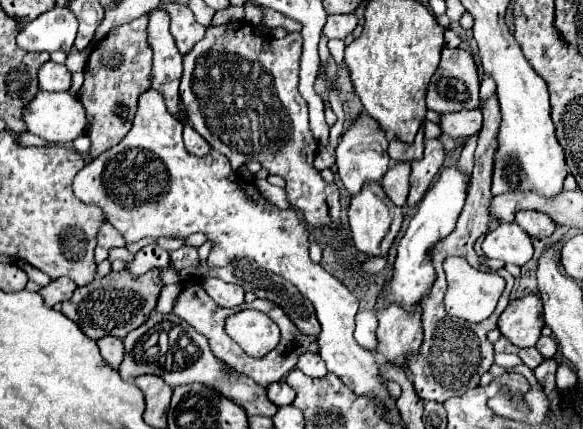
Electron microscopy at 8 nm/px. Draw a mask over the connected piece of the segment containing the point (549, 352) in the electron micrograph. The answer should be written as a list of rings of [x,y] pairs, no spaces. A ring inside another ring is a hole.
[[[542,336],[542,338],[536,342],[536,350],[538,350],[544,358],[552,358],[552,356],[556,354],[556,350],[558,350],[558,344],[556,344],[554,338]]]

